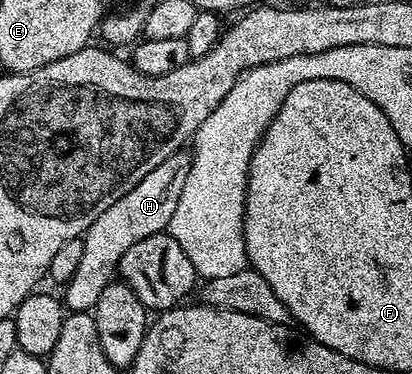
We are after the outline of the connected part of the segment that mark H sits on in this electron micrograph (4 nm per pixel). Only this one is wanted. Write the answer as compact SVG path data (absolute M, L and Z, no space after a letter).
M186 150L173 152L156 170L148 170L128 194L116 198L92 226L81 237L84 254L80 258L80 270L72 274L72 278L64 285L64 304L70 312L90 312L103 292L104 286L115 279L116 269L124 250L128 246L136 246L143 238L157 232L167 231L172 222L172 214L180 203L180 190L184 190L184 182L188 179L191 153Z

